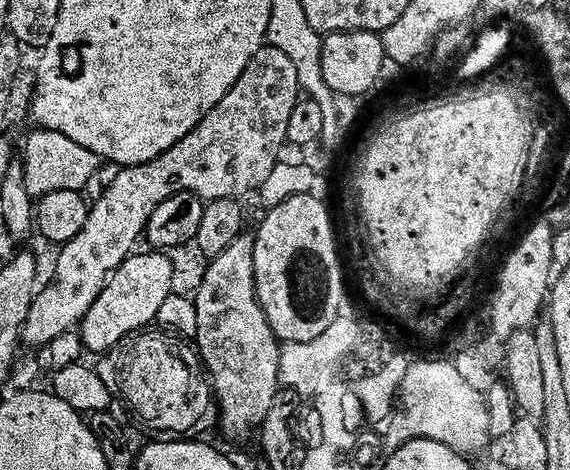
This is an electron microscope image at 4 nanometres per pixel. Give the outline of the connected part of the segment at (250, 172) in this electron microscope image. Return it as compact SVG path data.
M264 45L261 50L246 64L246 72L222 96L222 100L211 112L205 114L204 119L174 148L162 152L154 160L141 166L126 166L119 171L120 175L104 190L104 195L97 202L91 203L86 225L82 232L74 236L74 240L63 243L61 256L58 261L58 270L48 287L41 289L32 299L32 307L22 331L22 342L25 347L41 348L56 340L63 333L70 333L84 321L86 312L98 300L102 288L106 288L108 279L124 261L131 258L137 249L136 241L145 237L150 216L154 216L154 208L162 204L162 200L170 200L178 192L197 194L208 202L219 198L241 199L244 192L250 189L259 189L269 179L270 172L282 161L284 146L288 142L290 116L294 108L302 101L302 91L298 84L298 71L278 48Z

